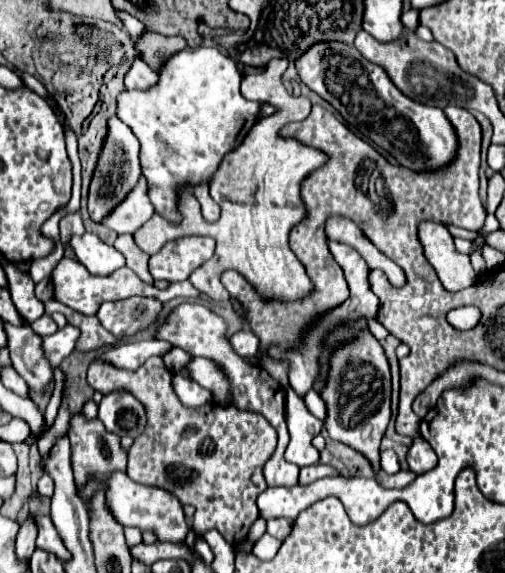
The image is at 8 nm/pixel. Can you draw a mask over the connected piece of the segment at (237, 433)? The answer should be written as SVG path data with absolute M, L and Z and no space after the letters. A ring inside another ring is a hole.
M151 356L137 372L121 372L119 368L111 368L111 364L93 360L89 366L87 382L93 390L101 394L125 390L133 394L145 406L147 428L141 436L137 436L135 444L129 450L127 474L131 476L131 480L147 484L147 486L157 486L173 494L181 504L193 504L195 506L193 528L199 536L215 528L229 544L239 544L247 540L251 524L259 518L255 500L267 488L263 480L263 464L267 462L267 458L277 446L276 430L263 416L255 412L239 412L231 406L221 406L215 402L209 402L199 408L183 406L171 388L171 372L165 368L159 356ZM187 428L195 428L195 432L185 436Z

